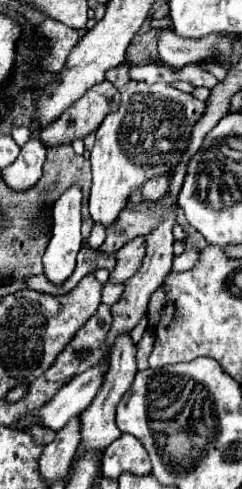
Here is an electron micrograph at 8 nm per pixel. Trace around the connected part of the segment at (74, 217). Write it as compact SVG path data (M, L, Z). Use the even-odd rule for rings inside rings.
M70 186L56 202L54 202L54 226L52 226L52 238L48 242L48 248L42 256L42 264L44 264L44 276L52 282L52 284L64 284L74 268L76 268L76 254L82 248L82 236L80 236L80 224L82 224L82 216L80 216L80 208L82 208L82 190L78 186Z

